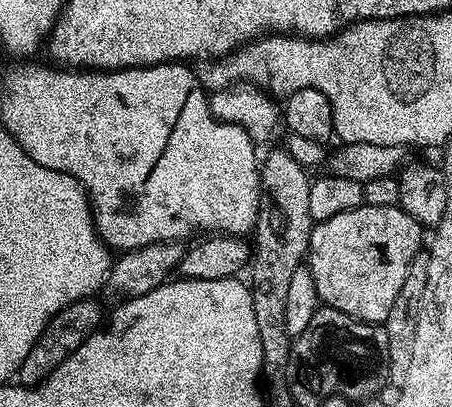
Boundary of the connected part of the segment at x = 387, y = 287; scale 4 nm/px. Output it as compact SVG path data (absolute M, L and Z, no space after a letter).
M362 204L354 210L339 212L339 216L316 223L309 237L307 265L315 280L318 299L324 305L361 322L384 324L387 312L391 312L391 304L395 304L395 296L399 296L399 288L403 288L403 280L407 280L407 268L411 268L411 260L422 249L421 233L422 225L399 205Z

